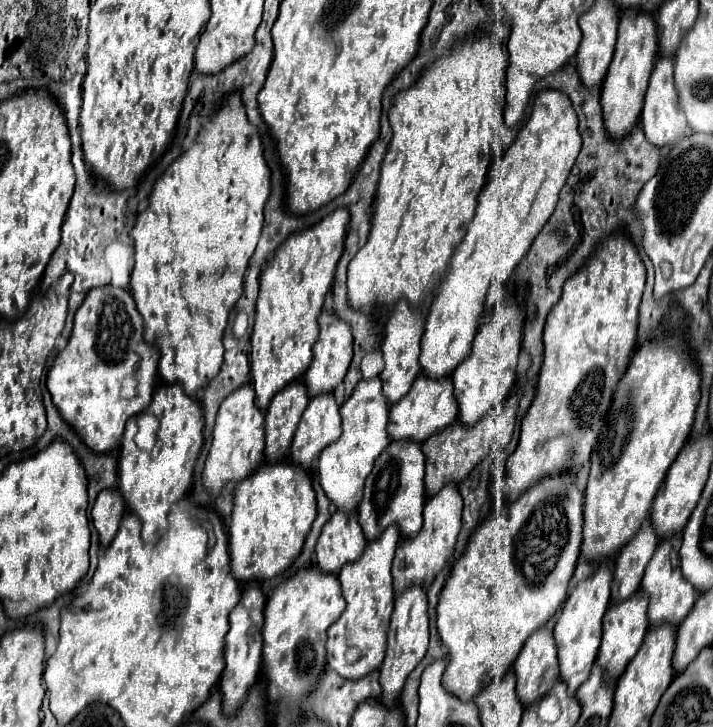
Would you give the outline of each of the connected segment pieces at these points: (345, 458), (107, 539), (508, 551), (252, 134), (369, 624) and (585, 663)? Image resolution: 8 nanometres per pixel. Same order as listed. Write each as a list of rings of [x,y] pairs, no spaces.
[[[378,378],[358,382],[352,396],[340,408],[342,436],[320,454],[318,474],[326,496],[342,512],[356,510],[364,494],[366,476],[370,474],[380,452],[390,444],[390,436],[386,434],[388,410],[390,406],[386,406],[386,398],[382,398],[382,382],[378,382]]]
[[[102,490],[92,508],[92,524],[98,530],[102,546],[108,546],[114,540],[122,514],[124,514],[122,494],[118,490]]]
[[[560,474],[534,484],[516,502],[496,510],[476,528],[464,554],[454,564],[438,602],[438,634],[450,656],[442,686],[450,694],[462,700],[474,700],[490,682],[508,674],[524,640],[544,626],[562,606],[580,556],[582,504],[584,496],[578,492],[574,480]]]
[[[226,98],[224,106],[212,118],[202,118],[200,134],[172,166],[158,178],[150,194],[150,206],[136,218],[130,232],[136,248],[136,266],[132,270],[130,290],[144,318],[144,338],[160,348],[158,372],[168,384],[182,384],[190,398],[220,372],[222,366],[222,334],[228,324],[230,310],[242,296],[244,274],[258,244],[264,204],[270,196],[270,170],[264,160],[258,130],[246,120],[246,112],[238,106],[238,98]]]
[[[390,526],[384,530],[378,542],[370,542],[358,562],[350,562],[350,566],[342,568],[338,580],[342,584],[342,596],[346,600],[346,610],[328,630],[328,666],[342,674],[344,678],[362,678],[372,670],[378,670],[384,654],[386,654],[386,636],[388,624],[394,610],[392,592],[392,560],[396,546],[400,542],[398,526]]]
[[[604,564],[590,578],[586,578],[576,586],[576,590],[564,602],[562,614],[554,626],[554,640],[558,646],[560,660],[560,678],[566,682],[570,696],[574,696],[578,686],[590,676],[590,668],[596,662],[596,652],[600,648],[602,638],[602,616],[610,602],[610,582],[612,568]]]

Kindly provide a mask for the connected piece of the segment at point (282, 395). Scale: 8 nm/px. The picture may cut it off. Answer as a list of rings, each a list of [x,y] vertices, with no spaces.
[[[302,380],[292,382],[290,386],[286,386],[284,390],[280,390],[274,400],[270,402],[268,410],[266,410],[266,460],[268,462],[288,462],[288,450],[290,450],[290,442],[292,436],[298,428],[298,422],[302,418],[302,410],[306,410],[308,406],[308,394],[306,394],[306,386]]]

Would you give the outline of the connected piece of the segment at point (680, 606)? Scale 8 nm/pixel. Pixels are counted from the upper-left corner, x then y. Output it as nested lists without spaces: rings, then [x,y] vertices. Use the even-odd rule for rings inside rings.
[[[678,534],[678,538],[666,538],[666,542],[660,540],[652,560],[648,562],[646,574],[642,578],[642,586],[640,588],[650,598],[650,606],[648,606],[650,626],[662,626],[662,624],[678,626],[686,618],[690,608],[694,606],[694,600],[696,600],[694,586],[688,580],[684,580],[682,574],[680,574],[680,560],[678,560],[680,540],[682,540],[680,534]]]

